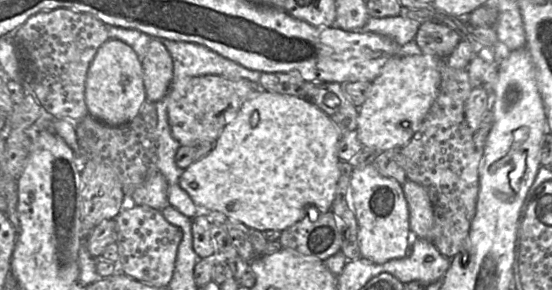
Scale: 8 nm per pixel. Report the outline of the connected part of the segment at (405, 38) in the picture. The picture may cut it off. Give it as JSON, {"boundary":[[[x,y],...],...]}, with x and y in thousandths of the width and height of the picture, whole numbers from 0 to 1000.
{"boundary":[[[734,55],[681,62],[670,59],[654,103],[641,110],[676,110],[710,131],[726,162],[752,141],[763,79]]]}

